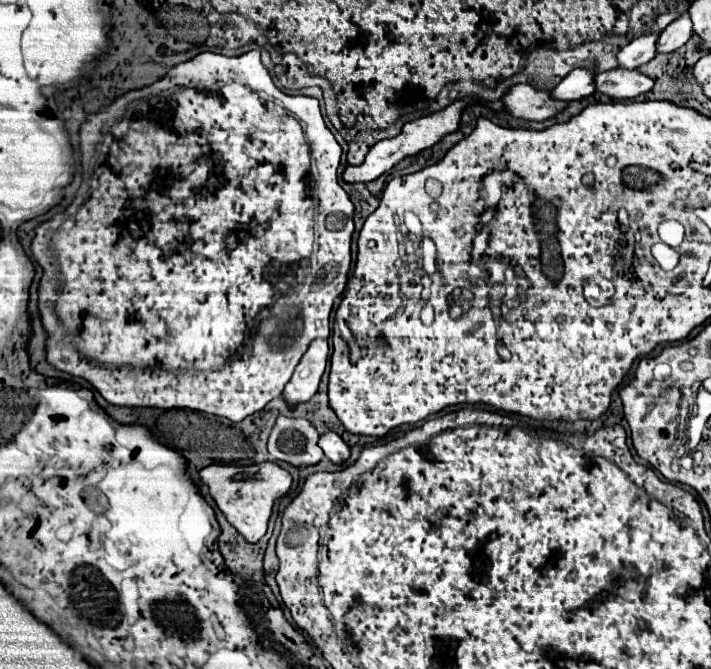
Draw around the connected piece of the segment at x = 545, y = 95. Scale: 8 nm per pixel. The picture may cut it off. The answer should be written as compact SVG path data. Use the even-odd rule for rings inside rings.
M514 85L502 97L502 103L510 115L532 121L552 119L568 105L564 101L554 99L548 89L538 89L534 85Z

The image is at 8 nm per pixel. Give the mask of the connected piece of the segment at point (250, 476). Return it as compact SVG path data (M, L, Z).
M260 463L260 465L210 465L200 471L202 481L210 487L210 495L214 497L218 509L226 515L232 527L238 527L238 533L248 541L256 543L264 533L270 519L272 505L278 497L286 495L292 477L286 469L276 463Z

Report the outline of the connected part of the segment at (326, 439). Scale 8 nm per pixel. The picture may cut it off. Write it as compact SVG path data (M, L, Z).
M328 431L328 433L320 435L318 445L320 445L320 449L324 451L324 455L326 455L332 463L336 463L336 465L344 463L344 461L350 457L350 447L348 447L348 445L342 441L342 437L336 435L334 431Z

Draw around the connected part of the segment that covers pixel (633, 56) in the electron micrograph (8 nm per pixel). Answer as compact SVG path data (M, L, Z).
M684 1L680 3L674 11L666 11L662 15L656 17L654 25L640 37L632 39L624 49L618 51L618 61L620 61L620 67L626 67L626 69L638 69L640 65L648 63L650 59L654 59L656 55L656 41L658 41L658 35L664 31L666 25L670 25L680 13L686 13L688 11L688 5L690 1Z

